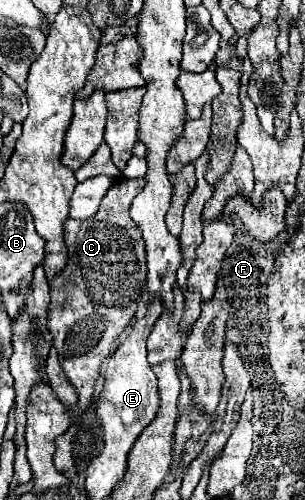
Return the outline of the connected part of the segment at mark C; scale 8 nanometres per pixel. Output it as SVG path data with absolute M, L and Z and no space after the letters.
M117 178L113 180L113 186L105 192L105 198L101 200L101 206L93 218L89 220L67 218L63 226L65 244L67 244L67 264L49 282L49 288L51 288L49 332L53 334L53 346L59 352L61 366L69 382L75 386L79 394L79 404L77 404L79 414L91 404L91 394L99 378L101 364L111 356L111 350L115 348L117 338L129 326L141 302L141 292L143 292L143 282L145 282L145 242L141 236L141 230L129 216L129 206L143 188L145 188L143 178L135 178L135 180Z

